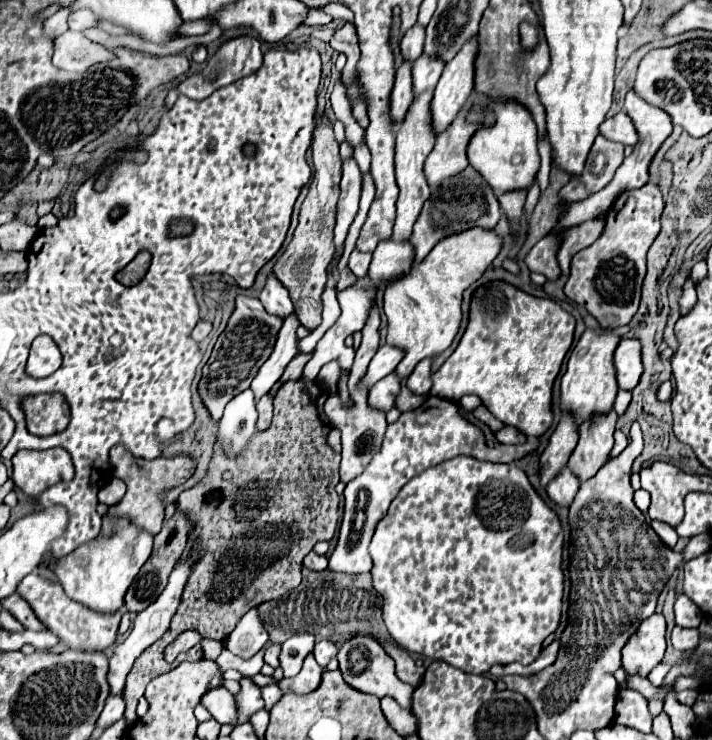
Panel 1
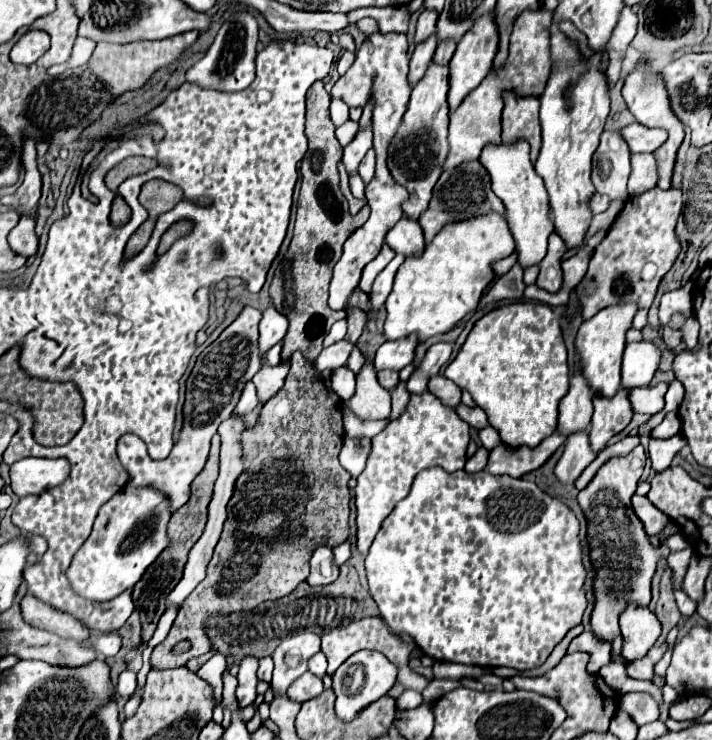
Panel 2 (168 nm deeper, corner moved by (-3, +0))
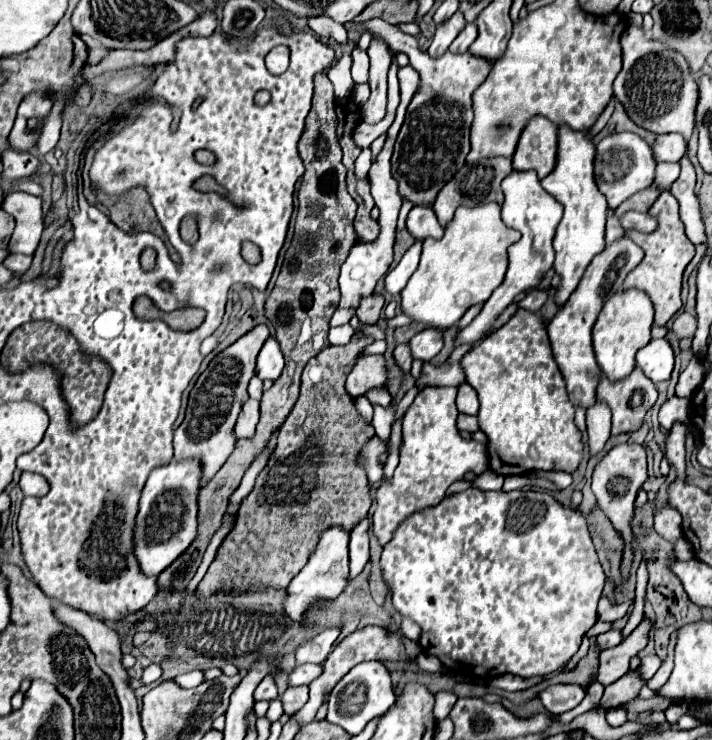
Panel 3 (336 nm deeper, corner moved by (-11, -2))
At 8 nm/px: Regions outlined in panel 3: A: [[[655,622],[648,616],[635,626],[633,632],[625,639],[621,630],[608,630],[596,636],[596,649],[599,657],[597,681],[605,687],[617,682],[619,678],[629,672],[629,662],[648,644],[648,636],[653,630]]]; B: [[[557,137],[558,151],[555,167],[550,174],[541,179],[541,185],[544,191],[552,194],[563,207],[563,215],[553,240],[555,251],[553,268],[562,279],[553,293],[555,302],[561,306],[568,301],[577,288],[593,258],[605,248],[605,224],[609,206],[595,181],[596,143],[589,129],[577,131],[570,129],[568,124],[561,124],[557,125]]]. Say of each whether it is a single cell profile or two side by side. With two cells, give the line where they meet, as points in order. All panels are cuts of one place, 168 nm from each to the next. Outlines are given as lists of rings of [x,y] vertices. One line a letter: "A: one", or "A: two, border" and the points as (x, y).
A: two, border (623, 639), (620, 643), (613, 647), (608, 647), (598, 654)
B: one

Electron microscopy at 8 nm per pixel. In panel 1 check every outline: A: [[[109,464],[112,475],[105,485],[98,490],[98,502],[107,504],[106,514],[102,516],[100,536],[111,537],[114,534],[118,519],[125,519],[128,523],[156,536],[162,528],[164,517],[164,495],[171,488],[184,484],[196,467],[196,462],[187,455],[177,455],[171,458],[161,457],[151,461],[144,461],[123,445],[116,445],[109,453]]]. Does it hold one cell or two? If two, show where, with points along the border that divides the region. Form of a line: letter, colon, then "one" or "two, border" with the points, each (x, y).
A: two, border (111, 476), (119, 477), (124, 481), (125, 493), (119, 501), (112, 503), (108, 507)

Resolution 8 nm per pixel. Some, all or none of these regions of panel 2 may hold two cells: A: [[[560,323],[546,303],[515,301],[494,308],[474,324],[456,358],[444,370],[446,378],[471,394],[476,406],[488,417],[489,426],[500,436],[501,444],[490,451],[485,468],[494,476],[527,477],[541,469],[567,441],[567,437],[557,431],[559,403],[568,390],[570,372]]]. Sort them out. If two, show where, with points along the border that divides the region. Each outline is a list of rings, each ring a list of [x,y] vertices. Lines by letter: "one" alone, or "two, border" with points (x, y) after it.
A: two, border (556, 431), (534, 448), (529, 448), (526, 445), (510, 448), (504, 443), (501, 444)

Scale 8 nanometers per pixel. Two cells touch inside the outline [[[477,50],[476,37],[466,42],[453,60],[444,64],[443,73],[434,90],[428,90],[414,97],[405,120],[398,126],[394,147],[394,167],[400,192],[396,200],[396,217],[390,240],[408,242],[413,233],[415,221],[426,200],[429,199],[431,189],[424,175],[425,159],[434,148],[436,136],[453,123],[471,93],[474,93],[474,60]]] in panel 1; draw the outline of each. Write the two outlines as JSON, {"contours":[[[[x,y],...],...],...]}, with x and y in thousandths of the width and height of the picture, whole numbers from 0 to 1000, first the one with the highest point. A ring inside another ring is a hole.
{"contours":[[[[666,50],[647,64],[636,81],[624,86],[622,99],[604,134],[604,169],[612,184],[636,166],[662,126],[666,126],[670,68],[670,53]]],[[[601,122],[590,130],[581,131],[566,166],[559,170],[556,178],[556,195],[553,199],[553,226],[556,247],[562,259],[556,270],[556,293],[549,323],[555,327],[573,327],[586,293],[604,265],[604,251],[596,236],[597,215],[608,203],[612,192],[612,181],[604,169],[604,134],[607,124]]]]}

